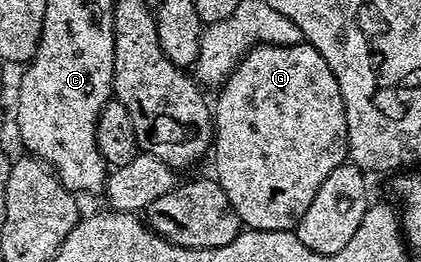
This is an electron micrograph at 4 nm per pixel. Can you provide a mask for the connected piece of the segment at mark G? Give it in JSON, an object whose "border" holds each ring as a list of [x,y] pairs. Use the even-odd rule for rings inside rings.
{"border":[[[307,42],[295,45],[260,44],[250,49],[224,83],[217,104],[212,105],[213,143],[211,161],[217,167],[215,179],[239,214],[246,229],[292,232],[307,214],[311,198],[323,186],[323,178],[335,166],[349,160],[349,131],[343,94],[331,66]]]}

